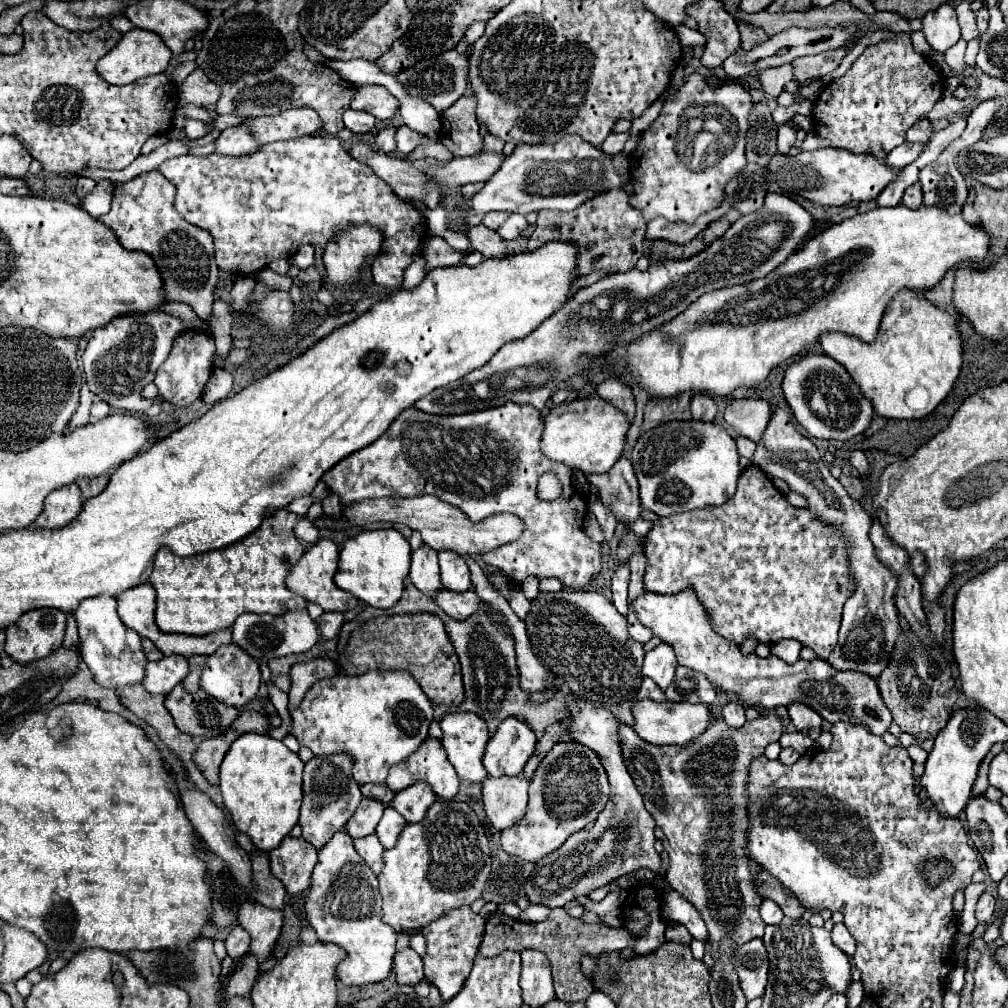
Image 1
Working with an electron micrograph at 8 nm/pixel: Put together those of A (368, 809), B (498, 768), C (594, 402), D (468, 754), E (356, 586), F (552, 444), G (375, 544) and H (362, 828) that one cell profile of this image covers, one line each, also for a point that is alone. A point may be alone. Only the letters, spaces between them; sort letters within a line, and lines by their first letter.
A H
B
C F
D
E G

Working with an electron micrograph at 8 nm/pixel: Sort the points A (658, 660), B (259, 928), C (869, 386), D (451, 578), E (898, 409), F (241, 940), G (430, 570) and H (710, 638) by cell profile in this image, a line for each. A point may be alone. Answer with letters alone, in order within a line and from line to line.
A
B
C E
D
F
G
H

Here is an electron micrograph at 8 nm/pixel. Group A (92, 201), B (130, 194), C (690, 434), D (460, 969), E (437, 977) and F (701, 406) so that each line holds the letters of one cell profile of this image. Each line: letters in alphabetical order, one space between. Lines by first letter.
A
B
C
D E
F

